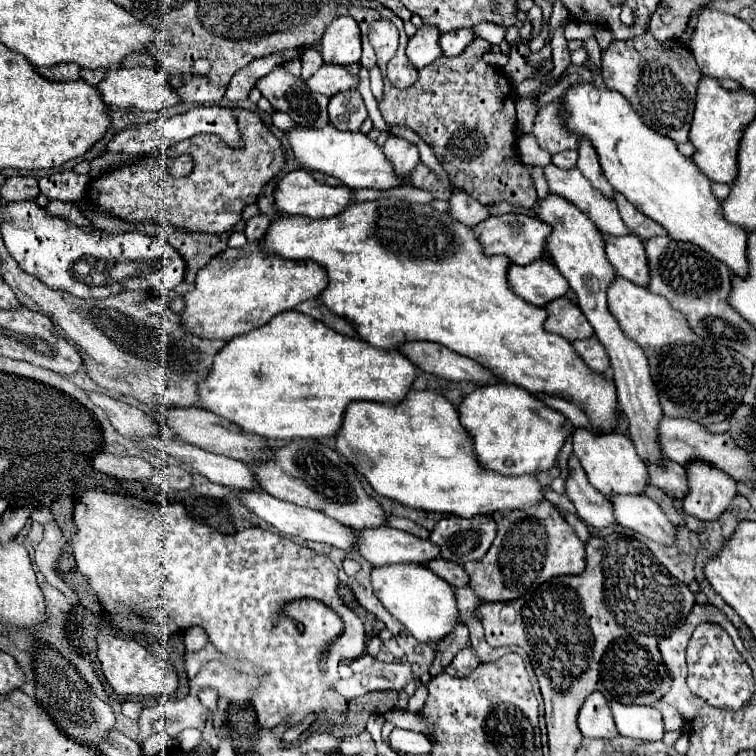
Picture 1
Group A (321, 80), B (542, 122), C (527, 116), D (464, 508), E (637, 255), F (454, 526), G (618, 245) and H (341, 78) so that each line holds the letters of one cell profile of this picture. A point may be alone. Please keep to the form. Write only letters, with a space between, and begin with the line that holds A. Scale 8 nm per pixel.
A H
B
C
D
E G
F

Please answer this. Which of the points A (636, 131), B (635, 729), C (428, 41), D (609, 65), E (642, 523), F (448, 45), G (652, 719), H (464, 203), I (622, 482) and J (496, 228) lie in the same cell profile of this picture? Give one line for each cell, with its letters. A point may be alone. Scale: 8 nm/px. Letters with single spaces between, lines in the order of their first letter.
A
B G
C
D
E
F
H
I
J

